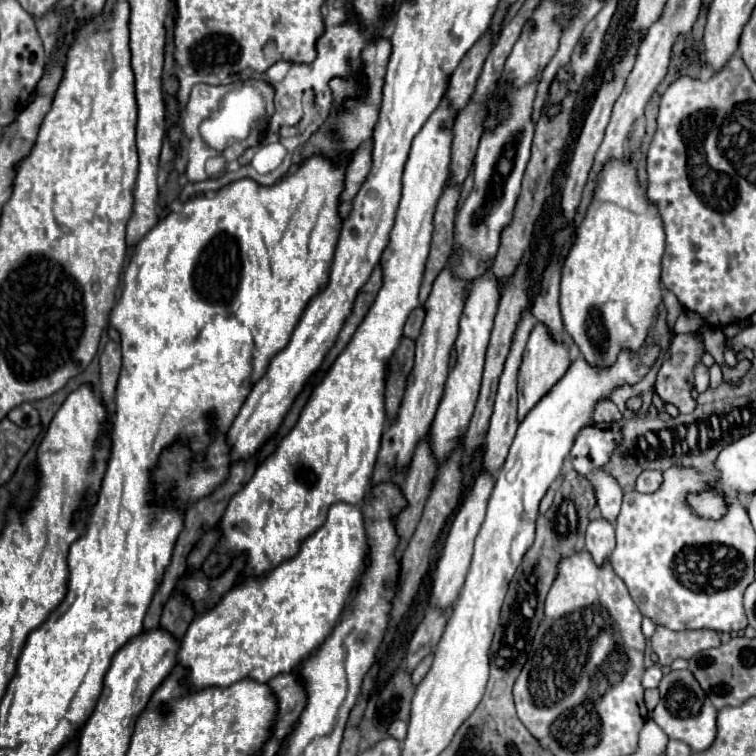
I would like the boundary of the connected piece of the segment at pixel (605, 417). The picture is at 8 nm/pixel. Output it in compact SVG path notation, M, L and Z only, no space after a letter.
M601 399L601 401L597 401L591 419L593 419L593 423L611 423L611 421L623 419L623 415L619 413L617 405L611 399Z

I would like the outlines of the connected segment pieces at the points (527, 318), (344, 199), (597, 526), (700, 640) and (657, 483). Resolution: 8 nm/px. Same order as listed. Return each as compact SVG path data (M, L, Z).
M525 311L521 323L517 325L517 331L515 331L515 337L513 337L513 345L511 345L511 353L507 357L507 363L505 363L505 369L503 369L503 375L501 375L501 381L499 381L499 391L497 391L497 399L495 399L489 431L485 435L483 471L489 473L489 475L497 475L497 471L505 463L505 457L509 453L511 441L513 441L515 431L517 431L517 369L521 365L521 355L523 355L523 349L525 349L525 343L527 343L527 337L529 337L533 325L535 325L535 317L529 311Z
M363 145L353 153L351 163L347 167L347 177L345 177L345 191L341 195L341 205L339 205L339 213L341 217L345 217L351 209L351 199L355 197L357 189L361 187L361 183L365 181L367 173L371 167L371 149L365 149Z
M605 519L591 521L587 527L585 551L591 553L595 565L601 567L605 561L609 561L613 549L615 549L615 527Z
M657 625L651 647L659 657L659 665L671 665L675 659L691 659L703 649L721 645L719 633L711 629L693 629L693 631L671 631L663 625Z
M643 471L637 479L635 489L641 493L655 493L661 487L661 481L663 481L661 471Z

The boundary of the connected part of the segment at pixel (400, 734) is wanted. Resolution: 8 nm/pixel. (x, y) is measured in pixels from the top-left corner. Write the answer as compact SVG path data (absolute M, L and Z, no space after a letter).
M393 721L393 723L389 725L389 735L391 735L393 739L397 739L397 741L403 741L405 735L407 735L407 723L405 723L405 721Z

